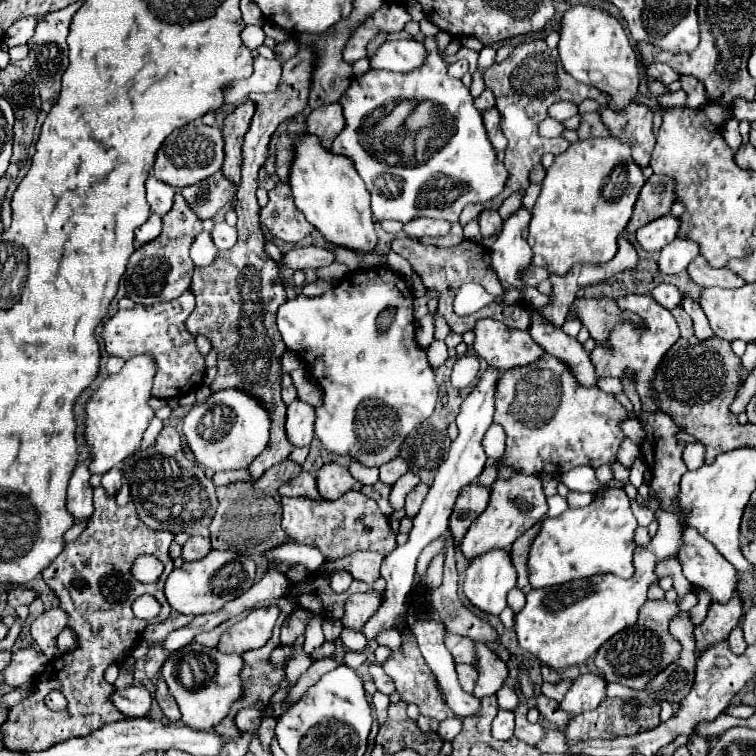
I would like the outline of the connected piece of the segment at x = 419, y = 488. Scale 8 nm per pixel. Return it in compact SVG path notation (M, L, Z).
M420 483L420 485L416 485L416 487L412 489L412 493L406 497L406 507L404 507L404 509L406 509L406 515L408 515L408 517L414 517L414 515L418 513L418 509L420 509L420 505L422 505L428 489L430 489L428 485Z

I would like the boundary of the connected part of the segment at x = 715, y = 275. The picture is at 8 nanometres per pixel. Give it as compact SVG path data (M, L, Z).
M694 257L694 261L688 265L688 275L690 279L700 285L700 287L722 287L722 289L734 289L734 287L742 287L744 281L732 273L730 269L722 267L722 269L714 269L706 263L704 257Z

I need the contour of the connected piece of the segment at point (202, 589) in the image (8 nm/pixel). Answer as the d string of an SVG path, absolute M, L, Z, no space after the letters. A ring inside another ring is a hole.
M212 549L206 557L184 563L182 567L174 569L166 581L164 593L172 609L180 611L182 615L204 615L222 609L224 603L240 597L254 583L256 583L256 563L250 557Z

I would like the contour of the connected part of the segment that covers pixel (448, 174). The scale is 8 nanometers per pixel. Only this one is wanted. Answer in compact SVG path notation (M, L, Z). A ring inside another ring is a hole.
M424 37L422 39L426 47L426 61L422 69L412 69L410 73L392 73L392 71L366 71L360 77L354 77L346 93L340 97L340 105L344 111L346 127L340 131L340 135L334 139L330 151L336 155L344 155L354 161L356 173L362 177L366 183L368 193L372 195L372 215L382 221L382 219L394 219L400 223L408 223L416 217L432 217L432 219L446 219L446 221L458 221L464 205L468 203L484 203L502 193L508 171L504 165L496 159L496 151L492 149L486 129L482 123L482 115L478 109L474 109L474 99L464 87L460 79L448 77L448 63L442 61L438 53L438 43L436 37ZM400 99L418 99L418 101L430 101L432 103L432 137L428 145L414 145L414 153L408 149L408 157L402 153L390 153L388 159L378 159L378 153L372 145L368 149L364 147L364 135L366 131L366 121L372 115L372 107L378 105L390 105L390 101L400 101Z

